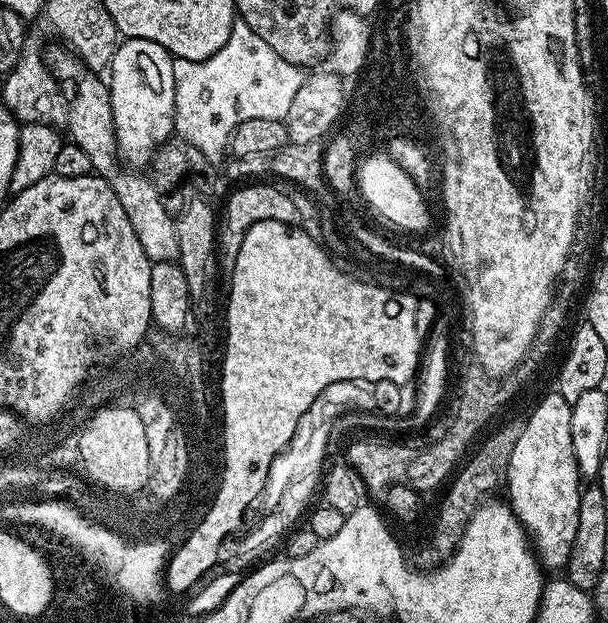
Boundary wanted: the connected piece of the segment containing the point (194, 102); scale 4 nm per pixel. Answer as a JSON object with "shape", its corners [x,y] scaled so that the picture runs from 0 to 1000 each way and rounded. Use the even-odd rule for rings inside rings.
{"shape":[[[393,32],[385,34],[373,71],[354,90],[332,100],[286,93],[285,120],[291,136],[285,181],[289,220],[319,233],[344,263],[372,252],[380,199],[414,189],[467,191],[498,130],[497,108],[465,96],[452,77]]]}

